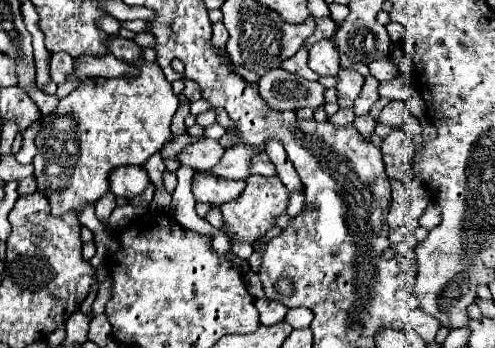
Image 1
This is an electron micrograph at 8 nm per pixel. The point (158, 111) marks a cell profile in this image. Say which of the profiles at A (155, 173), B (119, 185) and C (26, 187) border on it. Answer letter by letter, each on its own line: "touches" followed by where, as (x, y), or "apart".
A: touches (150, 156)
B: touches (119, 166)
C: touches (36, 180)

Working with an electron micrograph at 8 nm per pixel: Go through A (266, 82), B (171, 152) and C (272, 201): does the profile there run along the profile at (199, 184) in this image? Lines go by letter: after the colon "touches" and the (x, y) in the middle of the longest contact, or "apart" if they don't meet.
A: apart
B: apart
C: touches (237, 196)

